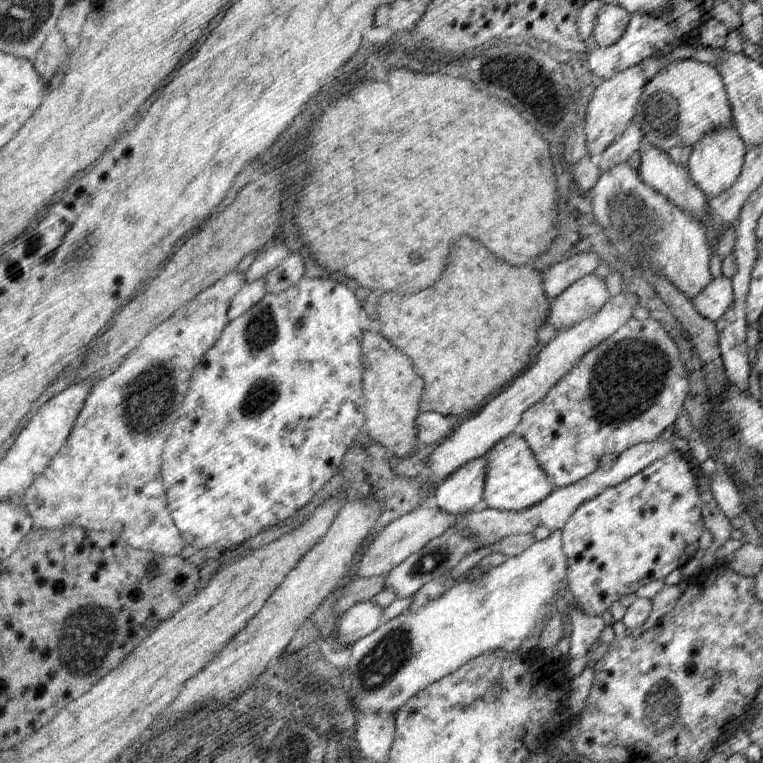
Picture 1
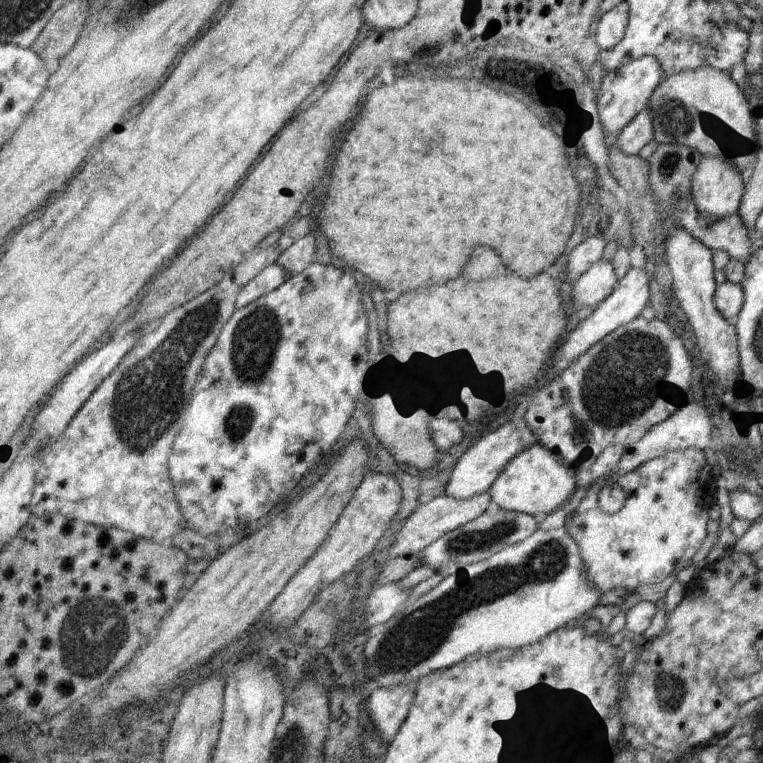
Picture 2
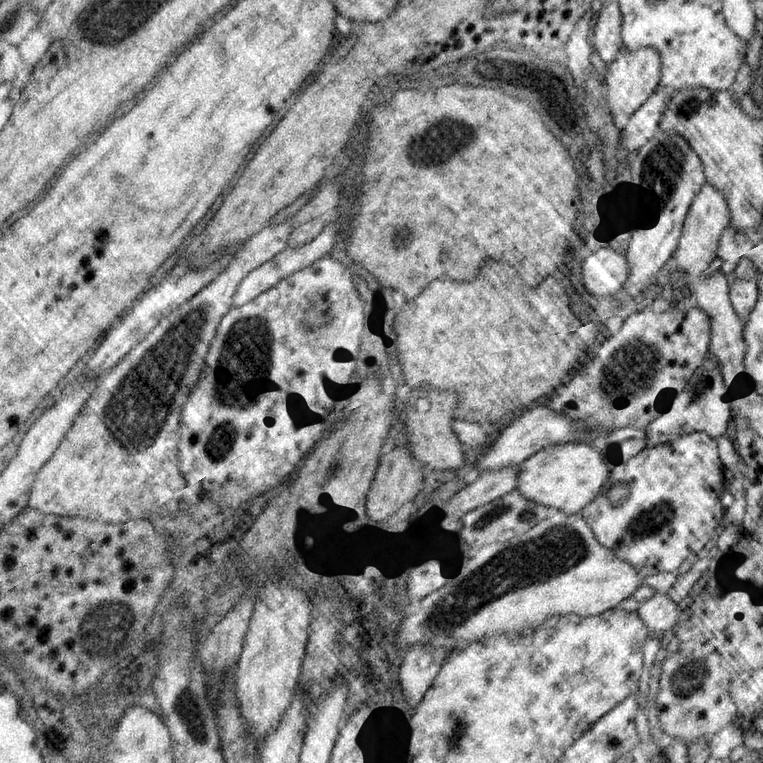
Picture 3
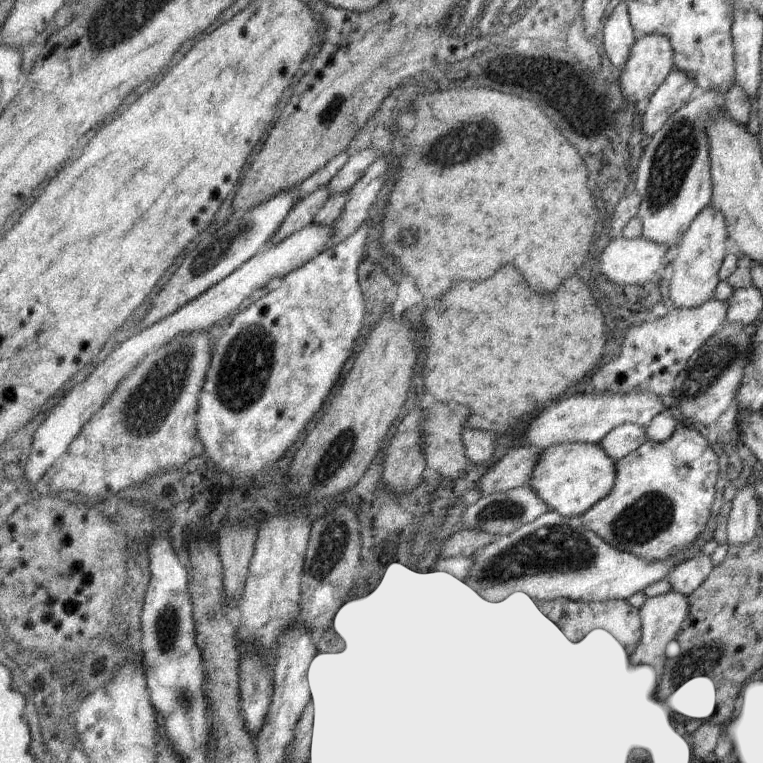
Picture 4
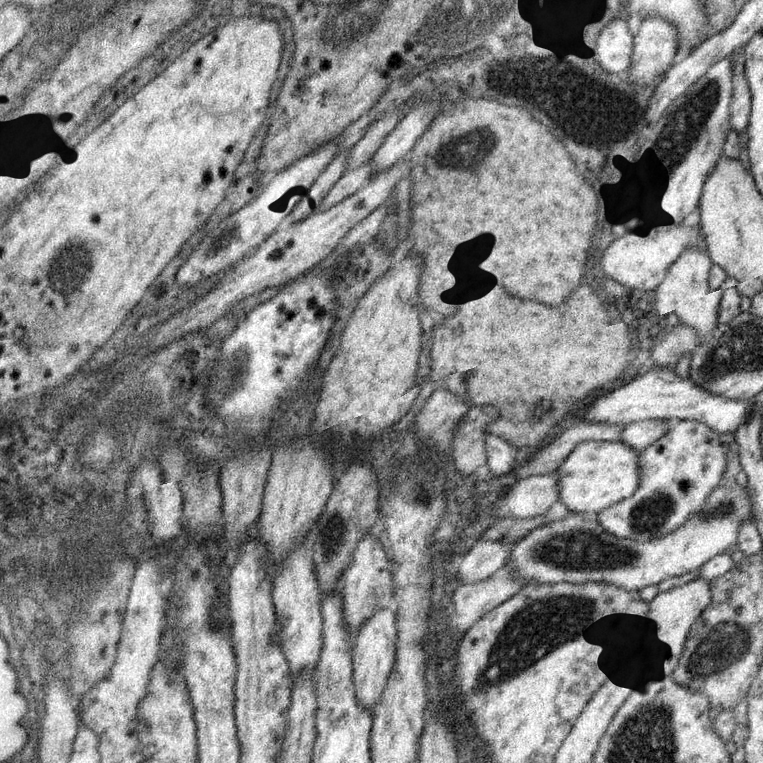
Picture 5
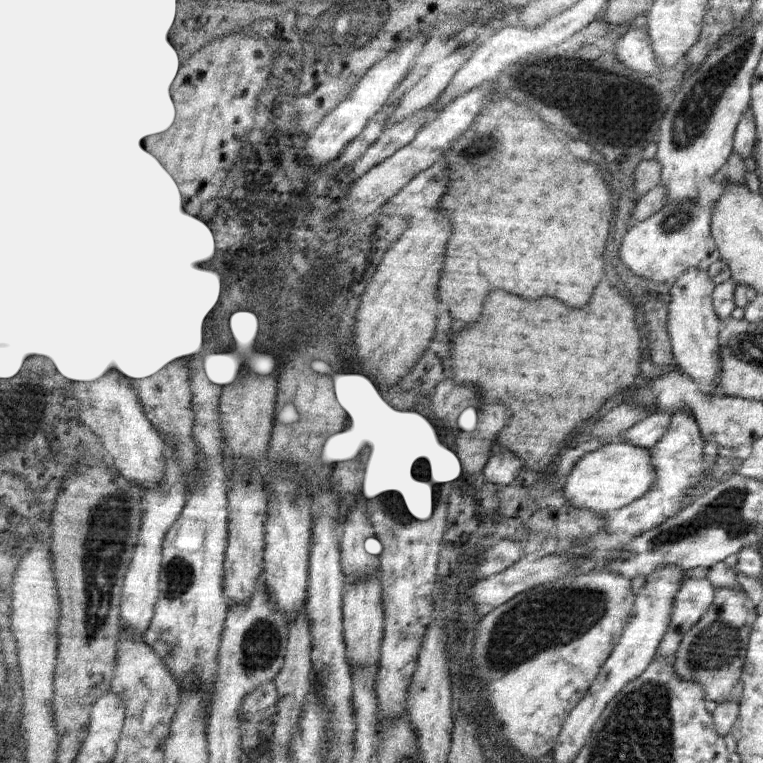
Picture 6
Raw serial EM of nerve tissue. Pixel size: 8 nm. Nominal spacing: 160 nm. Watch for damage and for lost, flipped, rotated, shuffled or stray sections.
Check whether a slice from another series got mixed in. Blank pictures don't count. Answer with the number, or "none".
none

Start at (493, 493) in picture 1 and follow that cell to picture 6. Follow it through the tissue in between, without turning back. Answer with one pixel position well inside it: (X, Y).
(618, 475)

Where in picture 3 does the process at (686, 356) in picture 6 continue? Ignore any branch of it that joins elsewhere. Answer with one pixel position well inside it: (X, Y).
(708, 214)

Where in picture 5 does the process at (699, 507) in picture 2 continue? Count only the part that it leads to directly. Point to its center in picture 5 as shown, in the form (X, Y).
(678, 474)

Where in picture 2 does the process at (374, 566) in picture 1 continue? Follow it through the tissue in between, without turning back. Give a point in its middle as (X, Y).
(445, 514)

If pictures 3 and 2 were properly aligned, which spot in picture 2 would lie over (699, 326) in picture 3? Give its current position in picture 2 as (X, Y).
(692, 329)

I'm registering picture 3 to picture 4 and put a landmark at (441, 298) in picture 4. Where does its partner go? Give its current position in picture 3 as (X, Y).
(434, 301)

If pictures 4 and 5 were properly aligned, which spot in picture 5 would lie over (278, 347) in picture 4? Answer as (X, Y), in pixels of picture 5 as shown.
(270, 350)

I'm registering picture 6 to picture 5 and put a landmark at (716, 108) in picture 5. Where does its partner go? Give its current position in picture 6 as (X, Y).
(724, 105)

